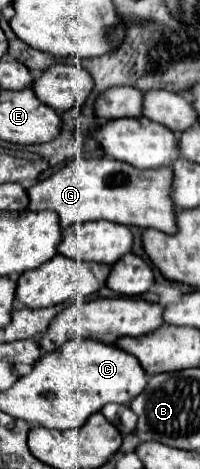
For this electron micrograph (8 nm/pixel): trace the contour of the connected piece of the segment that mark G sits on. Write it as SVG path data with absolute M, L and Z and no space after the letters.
M78 156L46 180L40 180L32 188L28 188L28 210L54 210L60 218L62 228L76 222L82 224L90 220L108 220L116 224L156 228L164 234L174 234L176 216L170 188L172 168L164 166L164 170L140 170L112 158Z

